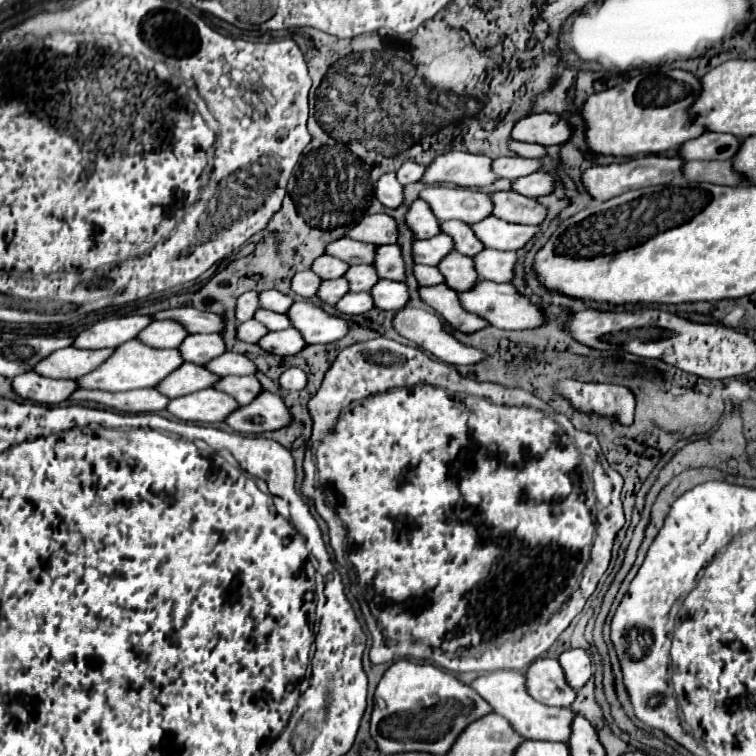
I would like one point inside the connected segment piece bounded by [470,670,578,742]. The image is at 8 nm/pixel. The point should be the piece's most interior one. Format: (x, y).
(505, 691)

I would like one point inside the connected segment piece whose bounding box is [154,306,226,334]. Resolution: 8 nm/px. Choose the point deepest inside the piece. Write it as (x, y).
(195, 320)

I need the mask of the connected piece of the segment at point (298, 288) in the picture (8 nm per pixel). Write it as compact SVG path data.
M304 270L292 278L292 290L302 298L314 298L316 290L320 288L320 282L322 280L318 274L312 274L312 270Z

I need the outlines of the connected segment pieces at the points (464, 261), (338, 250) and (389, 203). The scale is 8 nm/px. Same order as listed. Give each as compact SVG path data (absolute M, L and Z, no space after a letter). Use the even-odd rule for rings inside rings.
M452 252L448 254L448 258L444 258L440 264L438 264L438 270L444 274L444 282L462 292L462 290L472 290L470 286L476 284L480 280L480 276L476 274L476 266L472 262L472 258L460 254L460 252Z
M340 238L328 244L326 254L332 254L348 264L372 264L372 258L376 256L376 246L366 242L356 242L352 238Z
M384 174L376 186L376 198L386 208L398 208L404 204L404 186L396 182L396 174Z

